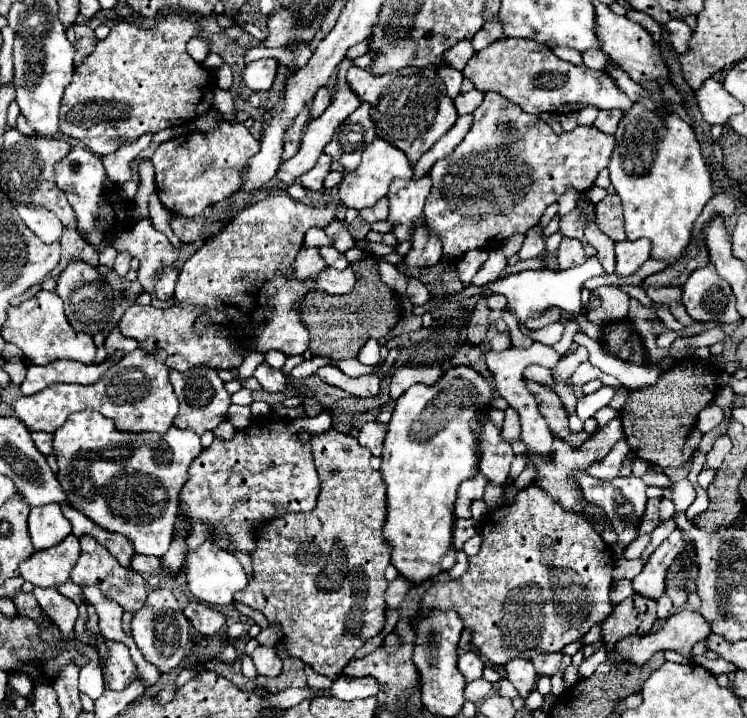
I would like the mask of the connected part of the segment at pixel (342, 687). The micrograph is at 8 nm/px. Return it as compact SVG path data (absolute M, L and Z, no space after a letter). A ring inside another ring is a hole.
M341 676L329 688L329 696L335 696L339 700L367 698L367 696L375 696L377 692L379 692L379 684L371 676L365 676L365 678L347 678L347 676Z

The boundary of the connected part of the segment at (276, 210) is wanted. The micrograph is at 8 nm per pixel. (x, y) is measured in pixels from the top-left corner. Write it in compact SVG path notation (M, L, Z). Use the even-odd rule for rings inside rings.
M281 194L251 204L239 212L219 236L205 242L183 264L173 294L175 306L155 310L153 306L133 304L119 322L121 332L137 340L139 348L147 354L165 350L165 364L179 372L187 372L195 366L237 370L247 350L261 354L279 350L285 356L303 354L309 348L309 332L299 316L305 294L311 290L347 294L355 284L351 268L325 268L317 276L301 282L295 278L293 262L303 248L305 232L309 228L327 228L337 216L337 206L331 196L327 196L327 202L327 208L315 208ZM203 314L211 326L203 332L195 332L193 326Z

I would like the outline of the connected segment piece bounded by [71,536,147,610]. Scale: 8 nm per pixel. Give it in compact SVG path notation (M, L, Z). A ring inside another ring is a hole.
M81 536L81 556L75 564L75 568L71 570L71 580L79 586L83 584L97 584L101 588L101 592L115 600L119 606L123 606L123 610L139 610L147 598L147 582L141 574L137 574L135 570L127 570L123 566L119 566L119 562L111 556L111 552L107 548L103 548L99 542L95 542L95 538L91 536Z

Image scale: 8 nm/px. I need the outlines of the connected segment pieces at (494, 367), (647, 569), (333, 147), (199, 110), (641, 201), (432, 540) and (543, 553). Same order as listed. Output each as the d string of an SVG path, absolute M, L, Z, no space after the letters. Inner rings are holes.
M533 342L531 348L523 348L523 350L511 346L511 348L503 350L503 352L493 352L493 350L491 350L491 352L485 354L487 368L489 368L489 372L491 372L491 376L493 376L493 382L495 382L495 392L497 392L501 398L505 398L511 408L515 408L515 410L519 412L523 432L529 436L529 438L527 438L527 436L523 434L523 438L529 440L529 442L531 442L531 440L537 440L539 444L537 444L535 448L543 448L543 450L541 450L543 454L547 454L547 452L551 450L553 436L551 436L551 430L547 428L547 422L537 414L535 398L529 396L529 392L525 390L525 382L523 382L523 376L521 376L521 374L523 374L523 370L525 370L527 366L531 366L531 364L535 364L535 362L545 362L547 368L555 368L559 360L561 360L561 356L559 356L551 346L545 346L545 344L541 344L541 342Z
M675 528L663 540L663 544L649 556L641 574L631 580L635 594L649 598L649 600L659 600L665 590L665 582L663 582L665 572L671 566L671 562L675 560L675 556L683 550L683 546L685 546L685 540L681 538L681 530Z
M361 104L347 118L347 122L343 122L339 130L335 130L335 138L325 146L325 152L345 166L345 172L351 172L359 166L363 150L375 138L369 110L369 104Z
M169 12L151 30L127 22L115 24L109 36L97 42L95 52L89 54L83 64L75 68L71 86L67 86L61 102L59 130L71 138L81 140L85 146L89 146L91 152L105 156L129 142L135 142L143 134L155 134L171 126L181 126L183 122L207 114L213 108L213 90L217 88L215 72L209 72L207 68L197 64L185 50L187 42L195 38L201 30L203 26L199 18L191 18L189 14L179 12Z
M635 102L627 114L623 114L619 128L615 132L615 150L609 162L611 184L623 202L625 212L625 232L629 240L649 238L653 242L651 258L673 264L681 258L683 250L691 240L691 228L703 206L713 198L711 188L711 172L701 156L701 146L693 128L679 116L667 114L667 118L659 118L655 112L647 110L641 102Z
M457 366L457 368L451 368L443 374L443 378L433 384L433 386L425 386L425 384L413 384L401 398L397 398L395 402L395 410L393 410L393 418L389 422L389 432L387 432L387 438L385 438L385 446L383 446L383 454L381 454L381 476L383 476L383 482L387 486L385 490L385 500L387 500L387 518L385 518L385 526L383 526L383 538L385 542L389 544L391 548L391 564L397 568L399 576L403 576L409 584L421 584L433 576L437 576L439 572L445 572L445 570L451 570L453 564L455 564L455 546L451 542L451 534L453 534L453 522L455 522L455 514L453 514L453 504L455 504L455 498L457 498L457 490L459 490L459 484L465 480L465 478L471 478L479 472L479 454L477 454L477 440L475 440L475 434L471 432L469 424L477 418L477 416L483 416L483 412L489 414L489 402L493 400L493 390L491 390L491 384L481 376L477 374L473 368L467 368L467 366Z
M529 486L517 492L511 506L489 512L481 524L479 534L483 538L479 554L469 558L469 570L451 582L433 582L419 602L421 610L455 610L465 626L473 628L471 644L491 664L505 664L511 658L533 660L543 654L559 652L571 642L581 640L591 626L603 622L613 604L609 590L613 582L613 552L595 534L589 520L567 514L557 502L553 502L541 488Z

